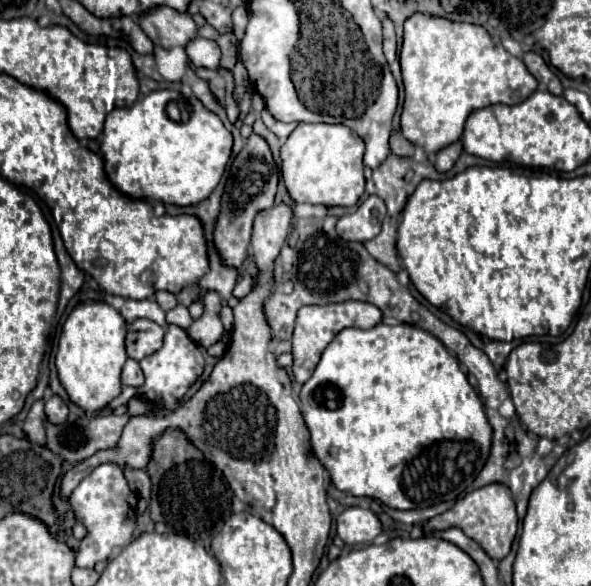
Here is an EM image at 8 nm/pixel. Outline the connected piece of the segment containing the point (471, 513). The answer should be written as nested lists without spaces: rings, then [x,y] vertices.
[[[490,483],[484,485],[466,497],[462,497],[452,509],[444,511],[442,515],[436,515],[424,523],[424,535],[432,535],[436,531],[444,531],[448,527],[460,527],[470,539],[474,539],[494,561],[504,559],[510,553],[512,541],[518,531],[518,517],[516,517],[516,505],[510,495],[510,489],[502,483]]]

